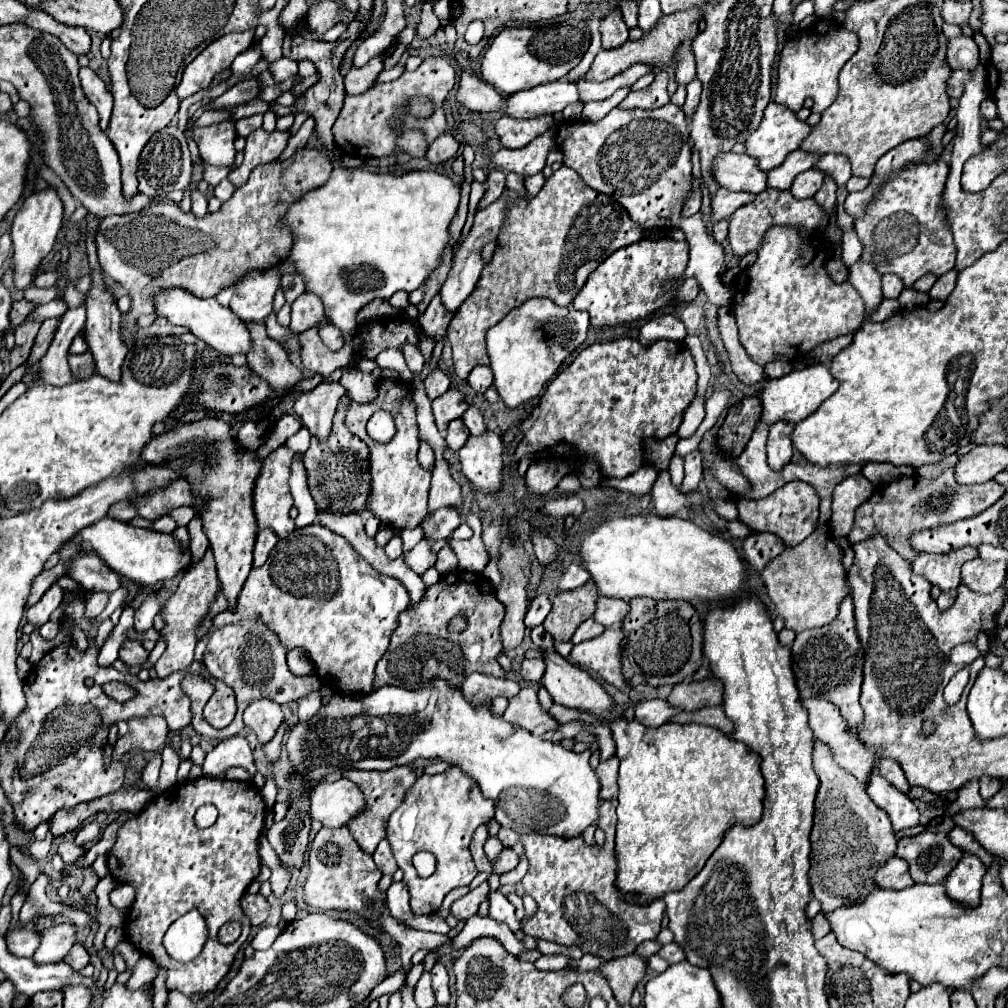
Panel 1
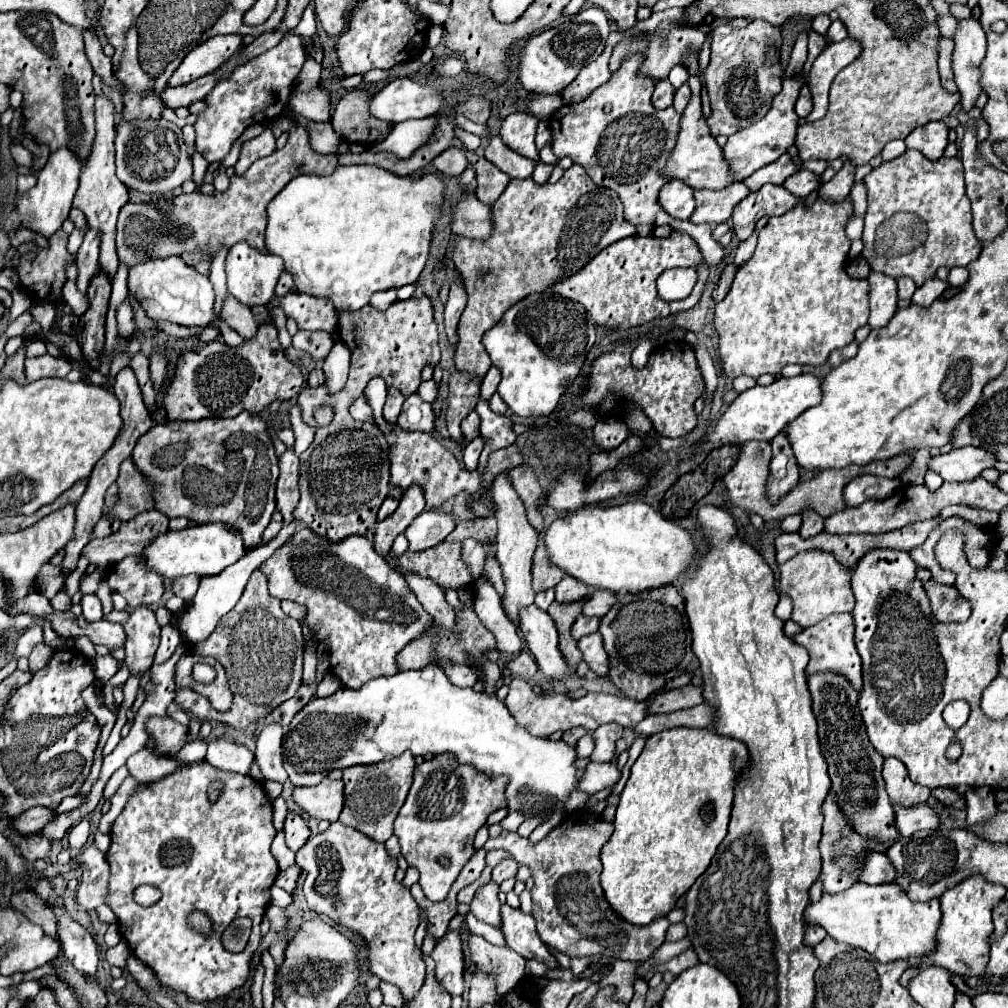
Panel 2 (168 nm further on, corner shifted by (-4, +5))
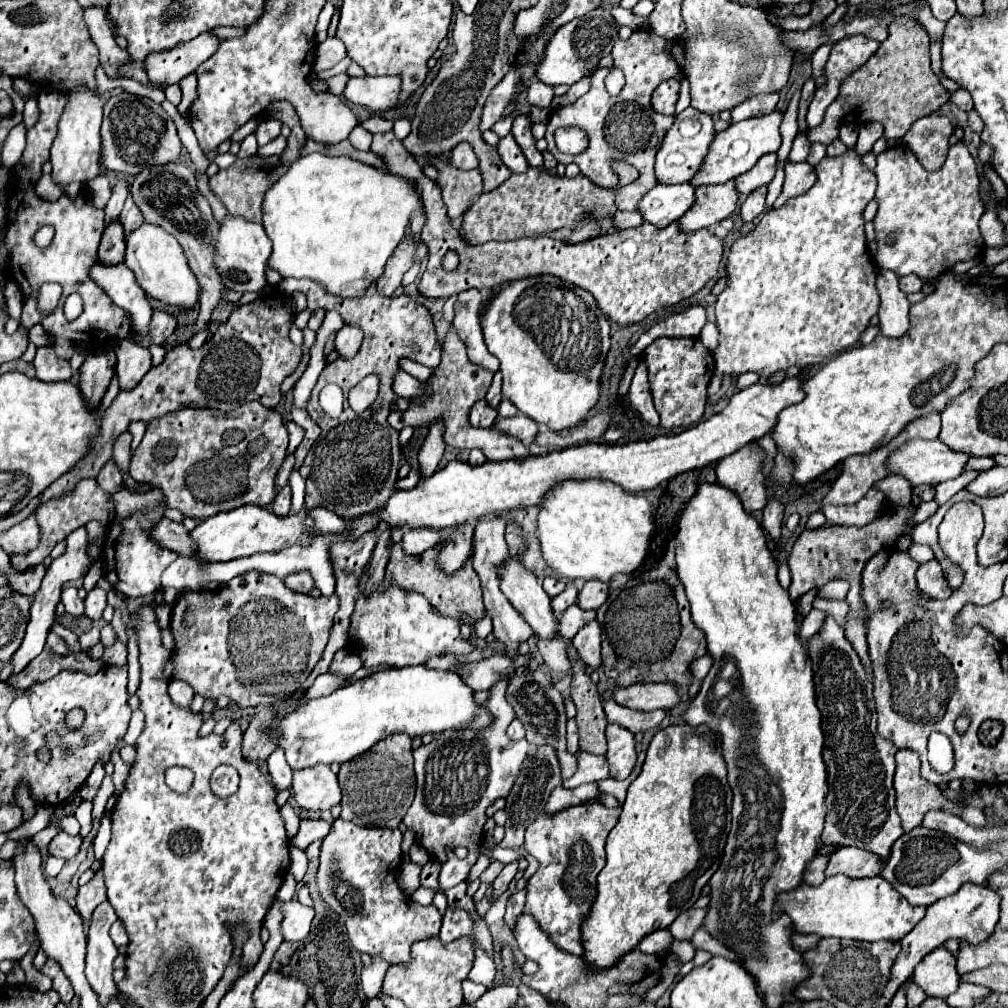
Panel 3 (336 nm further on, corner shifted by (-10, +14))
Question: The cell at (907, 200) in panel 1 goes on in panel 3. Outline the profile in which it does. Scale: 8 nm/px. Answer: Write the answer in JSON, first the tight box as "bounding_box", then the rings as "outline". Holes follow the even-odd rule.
{"bounding_box":[876,142,984,280],"outline":[[[964,142],[950,146],[944,166],[928,172],[916,160],[908,146],[894,146],[876,156],[876,264],[898,276],[916,274],[922,280],[938,278],[960,260],[972,260],[984,250],[978,220],[984,214],[984,202],[978,194],[978,170]]]}

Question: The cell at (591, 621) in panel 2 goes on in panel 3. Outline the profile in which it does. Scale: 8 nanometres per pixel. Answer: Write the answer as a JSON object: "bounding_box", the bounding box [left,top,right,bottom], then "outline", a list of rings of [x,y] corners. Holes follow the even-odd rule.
{"bounding_box":[556,604,596,640],"outline":[[[574,604],[574,606],[570,606],[570,608],[558,618],[558,632],[556,632],[556,636],[558,636],[558,638],[564,638],[564,640],[570,640],[570,638],[574,638],[574,634],[576,634],[586,622],[590,622],[590,620],[594,620],[594,618],[596,618],[596,612],[594,612],[594,610],[586,612],[586,610],[582,610],[582,608],[578,608],[578,604]]]}

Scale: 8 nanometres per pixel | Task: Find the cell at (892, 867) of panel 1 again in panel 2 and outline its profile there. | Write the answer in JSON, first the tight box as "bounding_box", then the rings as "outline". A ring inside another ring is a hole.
{"bounding_box":[860,851,896,885],"outline":[[[872,851],[868,855],[868,863],[862,869],[860,881],[874,885],[874,883],[892,883],[894,879],[896,879],[896,869],[892,867],[888,855]]]}

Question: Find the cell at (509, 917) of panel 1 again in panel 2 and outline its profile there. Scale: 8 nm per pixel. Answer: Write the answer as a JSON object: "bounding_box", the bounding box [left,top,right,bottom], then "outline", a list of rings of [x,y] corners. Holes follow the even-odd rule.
{"bounding_box":[502,905,558,969],"outline":[[[502,905],[502,919],[504,919],[502,933],[506,937],[508,947],[512,947],[524,959],[546,961],[548,965],[552,965],[552,969],[558,967],[556,959],[548,953],[546,945],[542,943],[540,935],[536,933],[532,915],[526,915],[526,913],[522,913],[522,909],[514,909],[510,905]]]}

